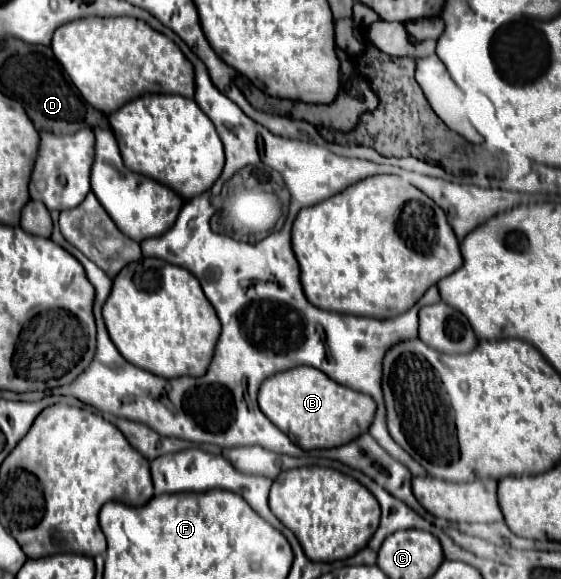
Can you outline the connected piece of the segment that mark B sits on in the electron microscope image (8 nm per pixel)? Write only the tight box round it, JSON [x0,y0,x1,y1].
[259,365,375,451]

